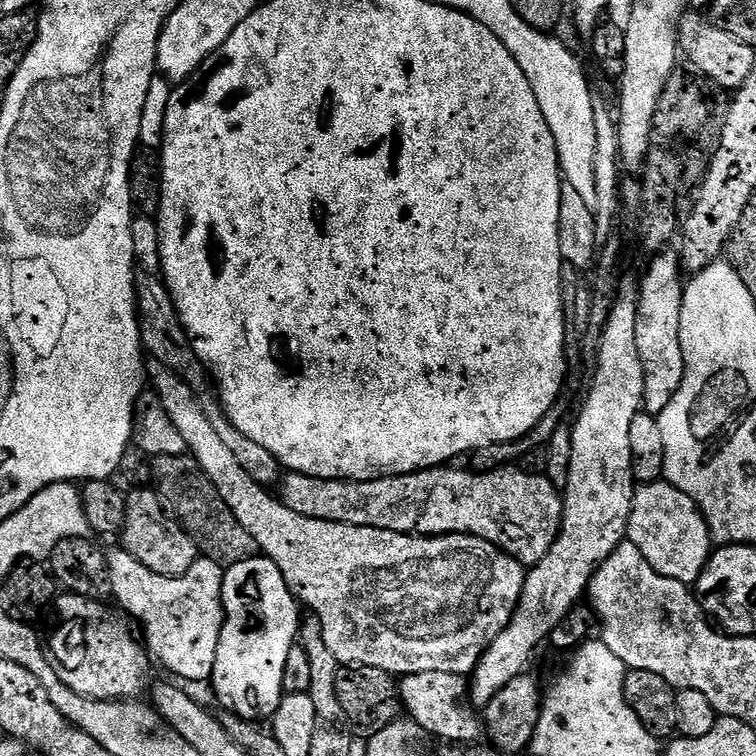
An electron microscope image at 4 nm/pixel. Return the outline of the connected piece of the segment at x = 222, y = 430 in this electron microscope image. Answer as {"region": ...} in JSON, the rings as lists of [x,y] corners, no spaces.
{"region":[[[137,275],[136,317],[145,353],[151,359],[159,360],[167,368],[174,370],[174,374],[181,376],[186,382],[186,386],[190,386],[190,390],[194,390],[194,394],[202,406],[202,412],[206,414],[206,418],[210,418],[210,426],[214,426],[222,443],[233,452],[234,458],[241,463],[242,470],[245,470],[246,474],[250,475],[250,478],[253,478],[254,482],[258,482],[259,485],[267,488],[277,485],[282,476],[280,463],[268,450],[258,446],[258,442],[246,438],[246,434],[242,434],[242,430],[238,430],[238,426],[234,426],[234,422],[230,422],[230,418],[224,413],[224,406],[214,391],[214,384],[208,375],[208,369],[192,349],[192,339],[184,332],[180,315],[172,301],[172,295],[168,293],[168,287],[165,286],[159,275]]]}

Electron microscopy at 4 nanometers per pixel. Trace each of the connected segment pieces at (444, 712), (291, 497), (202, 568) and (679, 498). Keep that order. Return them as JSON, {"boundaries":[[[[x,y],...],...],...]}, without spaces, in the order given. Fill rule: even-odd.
{"boundaries":[[[[430,670],[426,674],[410,674],[399,681],[400,702],[403,711],[409,720],[417,723],[424,733],[429,737],[437,736],[440,742],[455,742],[460,746],[472,746],[477,743],[479,736],[482,736],[482,720],[479,715],[471,712],[471,707],[464,708],[466,704],[466,680],[458,674],[442,674],[442,670]]],[[[456,466],[427,468],[425,472],[411,472],[405,476],[384,476],[381,480],[319,480],[303,476],[301,472],[288,472],[279,485],[278,496],[285,506],[306,518],[318,518],[330,522],[342,522],[354,526],[370,526],[391,532],[407,532],[418,536],[449,536],[467,534],[477,536],[501,548],[520,564],[531,566],[538,563],[554,546],[560,533],[564,513],[561,493],[546,475],[535,476],[532,472],[519,472],[516,466],[505,466],[491,472],[473,474],[459,472]]],[[[123,550],[109,551],[107,557],[108,567],[114,570],[115,603],[144,627],[149,657],[184,680],[207,681],[214,670],[218,638],[224,625],[224,604],[220,601],[222,565],[198,558],[184,576],[163,576],[154,574]]],[[[667,482],[640,484],[635,489],[627,539],[642,550],[642,558],[646,558],[646,562],[650,562],[658,574],[689,586],[695,585],[714,551],[712,534],[699,506],[689,496],[682,494],[682,490]]]]}

